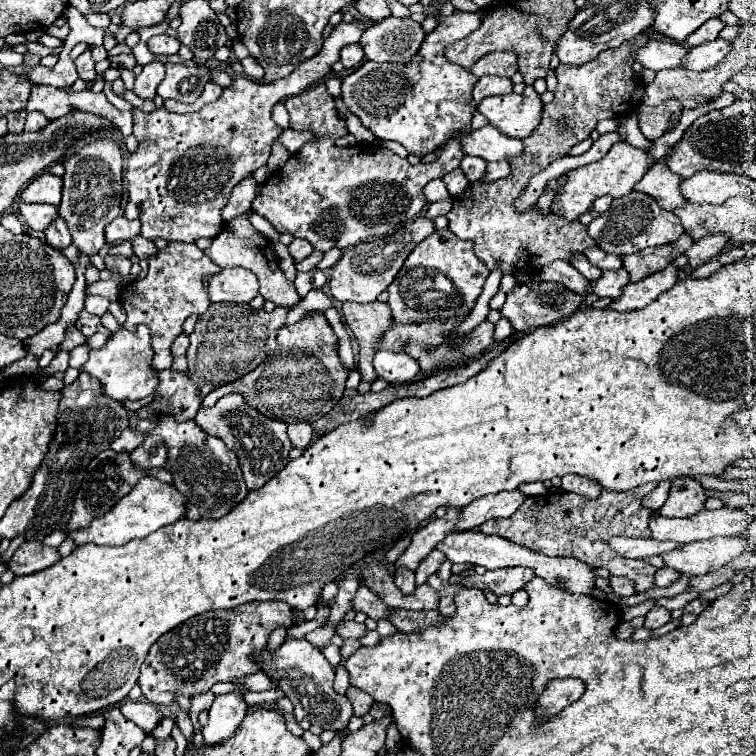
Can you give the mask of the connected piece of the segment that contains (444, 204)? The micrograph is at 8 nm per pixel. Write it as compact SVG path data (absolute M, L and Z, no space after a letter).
M446 198L446 200L442 200L442 202L428 204L426 218L434 220L434 218L438 218L438 216L444 216L444 214L448 214L448 212L450 212L450 208L452 208L452 204L454 204L454 200L452 200L452 198Z

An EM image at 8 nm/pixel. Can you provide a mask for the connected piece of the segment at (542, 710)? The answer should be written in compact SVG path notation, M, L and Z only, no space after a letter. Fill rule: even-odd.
M564 678L564 680L552 680L544 694L538 700L538 714L540 716L554 716L568 704L576 702L578 696L582 696L584 684L578 678Z

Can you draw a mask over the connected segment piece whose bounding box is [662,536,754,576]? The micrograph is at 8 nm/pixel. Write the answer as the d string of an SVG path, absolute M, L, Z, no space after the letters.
M714 538L704 542L690 542L680 550L664 554L664 562L684 574L702 576L722 568L744 552L752 552L754 548L744 538Z

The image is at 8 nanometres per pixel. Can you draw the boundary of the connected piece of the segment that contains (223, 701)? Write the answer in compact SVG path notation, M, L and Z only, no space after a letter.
M230 692L230 694L216 696L212 708L208 710L210 720L202 728L206 744L220 744L220 742L228 740L236 732L238 724L244 720L246 708L248 706L242 700L240 692Z

